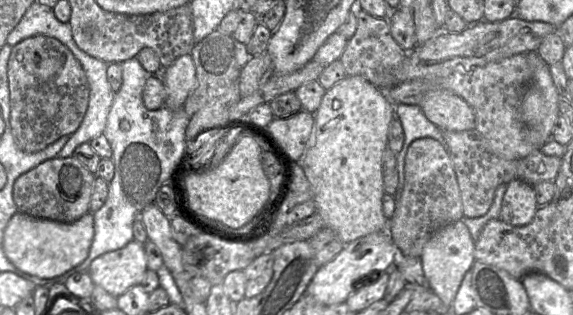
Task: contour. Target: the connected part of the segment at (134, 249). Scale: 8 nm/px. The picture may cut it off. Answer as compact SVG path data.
M132 240L121 249L95 258L87 272L95 285L119 297L131 287L141 284L147 270L144 244Z

